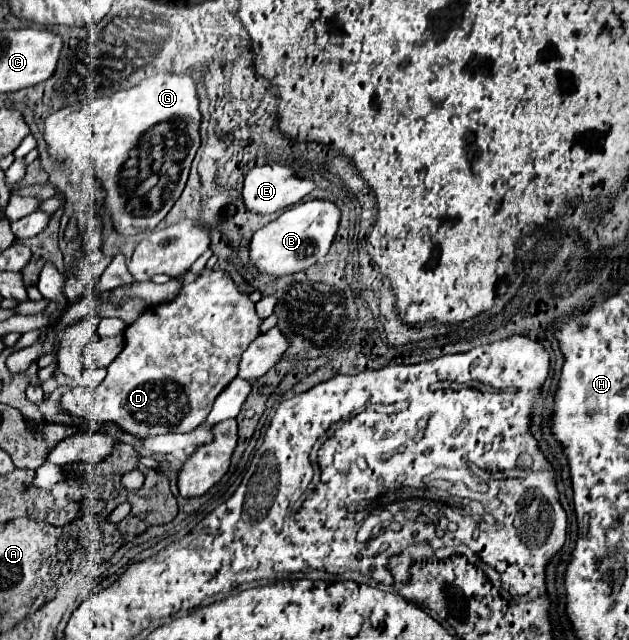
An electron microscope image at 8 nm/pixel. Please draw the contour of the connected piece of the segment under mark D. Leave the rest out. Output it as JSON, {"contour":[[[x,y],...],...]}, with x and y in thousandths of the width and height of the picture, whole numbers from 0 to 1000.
{"contour":[[[335,422],[320,428],[310,441],[291,447],[278,469],[234,481],[211,509],[202,509],[199,544],[170,572],[167,594],[154,606],[113,606],[97,622],[97,634],[154,663],[176,656],[215,681],[310,672],[329,653],[345,616],[377,588],[380,559],[412,525],[412,506],[415,497],[405,491],[405,475],[374,450],[358,425]]]}

